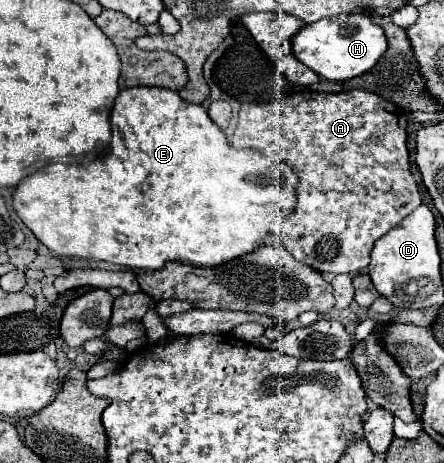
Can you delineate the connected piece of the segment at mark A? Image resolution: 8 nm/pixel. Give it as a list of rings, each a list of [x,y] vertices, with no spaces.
[[[302,90],[282,100],[264,104],[242,104],[236,132],[230,140],[234,148],[258,150],[260,154],[278,154],[282,162],[298,174],[296,208],[288,218],[276,220],[268,236],[270,242],[282,242],[300,262],[326,274],[358,274],[370,262],[370,250],[378,238],[400,224],[418,204],[420,192],[410,170],[406,146],[406,114],[400,106],[368,90],[350,90],[338,94]]]

